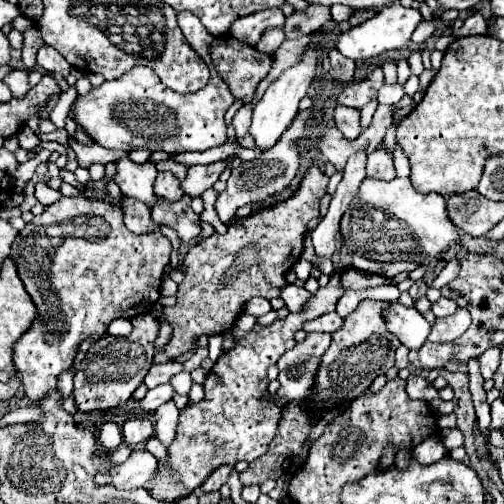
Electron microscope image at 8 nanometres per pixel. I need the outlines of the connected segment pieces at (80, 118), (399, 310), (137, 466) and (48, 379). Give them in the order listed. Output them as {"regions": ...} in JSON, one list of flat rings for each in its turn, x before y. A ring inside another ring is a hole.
{"regions":[[[191,11,177,13,179,27,187,37,189,45,197,51,199,57,209,65,211,79,209,83,199,89,197,93,175,93,159,83,159,77,153,69,135,67,119,79,105,81,99,87,93,87,89,95,77,97,73,103,75,121,83,127,95,143,107,149,149,149,149,151,165,151,165,153,183,153,183,151,205,151,211,147,219,147,227,141,227,125,225,125,225,111,233,105,235,97,227,89,227,83,217,75,209,49,215,35,207,33,199,17]],[[391,301,391,307,385,311,385,317,387,329,395,333,407,349,417,351,427,341,432,326,417,309,407,309,399,301]],[[135,449,129,459,121,465,117,465,115,469,111,469,111,473,103,475,99,473,95,477,95,485,105,485,105,483,113,483,119,489,133,489,133,487,145,487,147,481,151,477,155,477,157,471,157,459,153,453,149,453,147,449]],[[61,197,57,203,45,207,45,215,37,221,39,223,21,231,11,245,11,259,15,261,17,273,39,311,31,329,13,347,15,367,21,373,27,397,33,401,41,401,51,389,55,389,59,373,71,367,83,339,103,335,107,325,117,317,131,319,153,309,159,299,163,267,169,263,171,255,171,241,167,237,161,233,131,233,123,223,121,207,99,199]]]}

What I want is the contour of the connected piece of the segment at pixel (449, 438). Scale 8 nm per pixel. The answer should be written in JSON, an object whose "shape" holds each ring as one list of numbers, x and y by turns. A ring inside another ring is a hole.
{"shape":[[445,429,441,431,443,437,443,445,451,451,455,447,463,447,463,433,459,433,459,429]]}

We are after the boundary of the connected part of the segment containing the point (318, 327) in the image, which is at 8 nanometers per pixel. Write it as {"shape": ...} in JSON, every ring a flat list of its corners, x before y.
{"shape":[[325,313,323,317,317,317,313,321,307,321,303,325,303,331,305,333,311,333,311,331,323,331,323,333,335,333,335,329,341,329,343,325,343,319,337,315,337,313]]}

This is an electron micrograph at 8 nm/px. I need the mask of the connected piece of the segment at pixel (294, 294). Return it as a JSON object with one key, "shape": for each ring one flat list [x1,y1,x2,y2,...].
{"shape":[[287,285,281,289,281,297,287,305,287,309,291,313,299,313,299,309,303,309,303,305,307,305,307,301,313,297,305,287,297,287,297,285]]}

